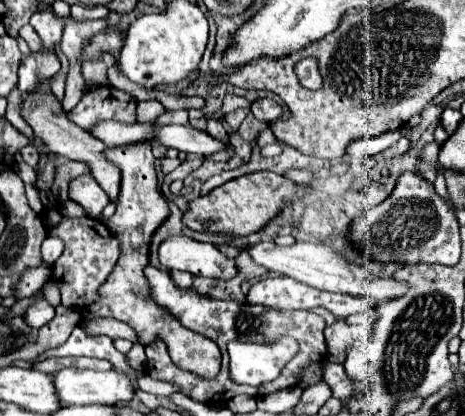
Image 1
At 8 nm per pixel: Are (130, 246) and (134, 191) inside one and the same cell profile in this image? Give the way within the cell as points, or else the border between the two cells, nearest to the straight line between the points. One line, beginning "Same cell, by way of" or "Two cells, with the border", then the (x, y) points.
Same cell, by way of (126, 239), (132, 219)

